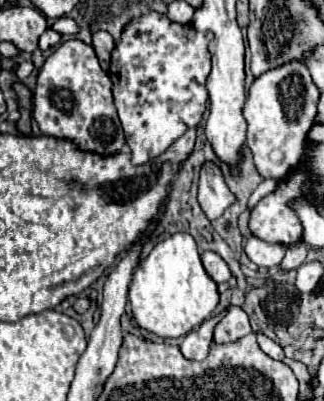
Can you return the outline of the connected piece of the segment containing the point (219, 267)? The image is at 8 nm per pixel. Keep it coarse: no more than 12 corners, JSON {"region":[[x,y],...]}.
{"region":[[201,253],[207,275],[215,283],[231,279],[227,263],[217,253]]}

